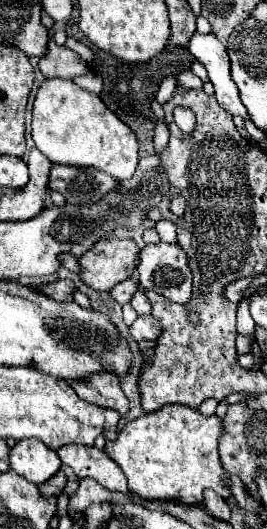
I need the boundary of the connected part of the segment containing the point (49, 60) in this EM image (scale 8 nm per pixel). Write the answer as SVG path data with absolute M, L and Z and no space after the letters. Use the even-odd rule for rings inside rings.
M54 40L48 42L48 52L38 62L44 78L76 78L90 70L88 62L84 62L70 48L58 46Z

